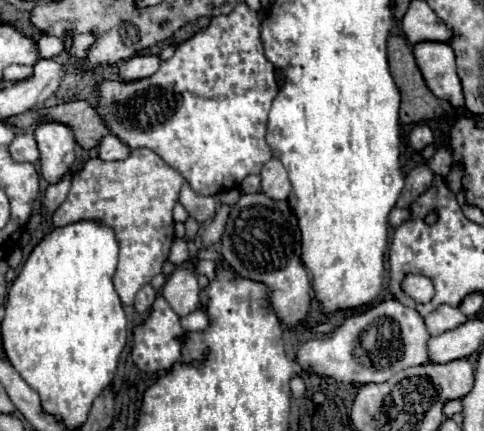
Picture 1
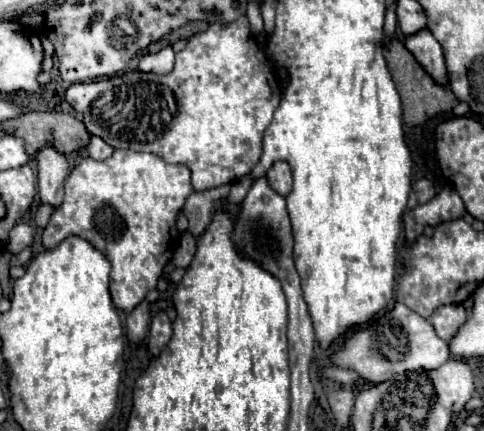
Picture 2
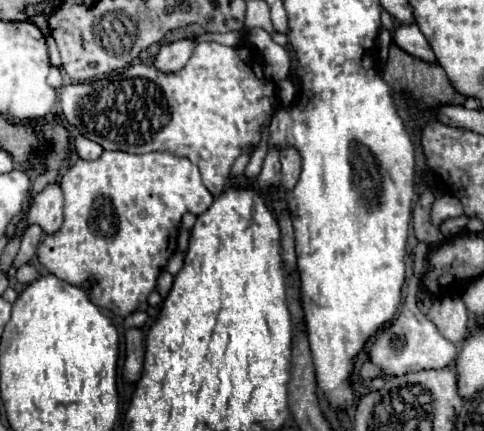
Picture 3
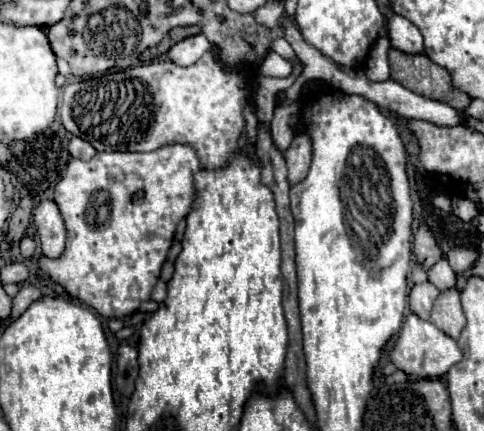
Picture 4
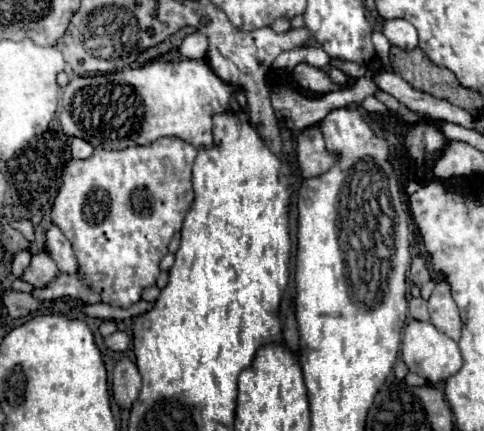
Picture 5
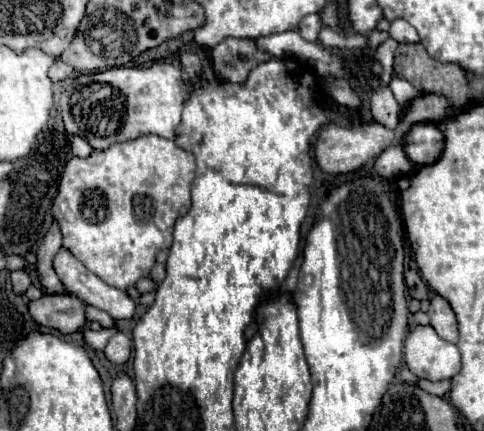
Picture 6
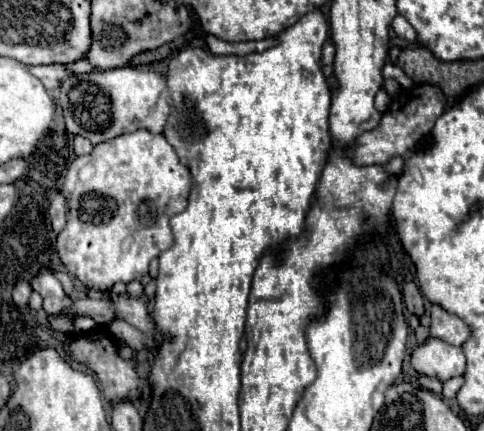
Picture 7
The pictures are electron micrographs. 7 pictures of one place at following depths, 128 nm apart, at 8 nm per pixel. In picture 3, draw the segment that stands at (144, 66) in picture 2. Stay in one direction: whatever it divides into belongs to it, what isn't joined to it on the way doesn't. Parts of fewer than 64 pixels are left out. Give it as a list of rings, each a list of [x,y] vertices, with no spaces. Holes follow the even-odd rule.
[[[178,40],[178,42],[166,44],[160,48],[158,56],[154,58],[154,66],[162,72],[178,72],[188,62],[188,56],[192,54],[194,46],[196,44],[192,40]]]

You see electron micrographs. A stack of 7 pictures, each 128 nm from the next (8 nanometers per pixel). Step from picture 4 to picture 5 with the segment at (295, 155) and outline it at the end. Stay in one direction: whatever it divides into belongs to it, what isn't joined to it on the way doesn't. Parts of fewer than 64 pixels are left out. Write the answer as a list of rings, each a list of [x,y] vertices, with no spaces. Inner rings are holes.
[[[310,126],[296,136],[296,162],[302,178],[314,178],[324,174],[334,162],[336,154],[328,154],[324,136],[318,126]]]

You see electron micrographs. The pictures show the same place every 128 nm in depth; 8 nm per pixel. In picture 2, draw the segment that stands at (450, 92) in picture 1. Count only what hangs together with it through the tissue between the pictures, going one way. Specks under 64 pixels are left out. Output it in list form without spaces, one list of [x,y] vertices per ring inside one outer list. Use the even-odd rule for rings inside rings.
[[[420,30],[406,38],[406,48],[414,54],[420,66],[442,86],[448,86],[448,72],[444,70],[444,50],[440,42],[428,32]]]

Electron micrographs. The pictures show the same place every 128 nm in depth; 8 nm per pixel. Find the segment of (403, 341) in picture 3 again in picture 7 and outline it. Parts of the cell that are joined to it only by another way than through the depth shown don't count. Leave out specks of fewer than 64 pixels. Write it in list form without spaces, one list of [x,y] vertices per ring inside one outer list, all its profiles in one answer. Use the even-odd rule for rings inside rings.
[[[430,336],[422,344],[414,346],[410,354],[410,364],[418,374],[444,382],[448,378],[464,374],[466,358],[462,354],[462,348]]]

